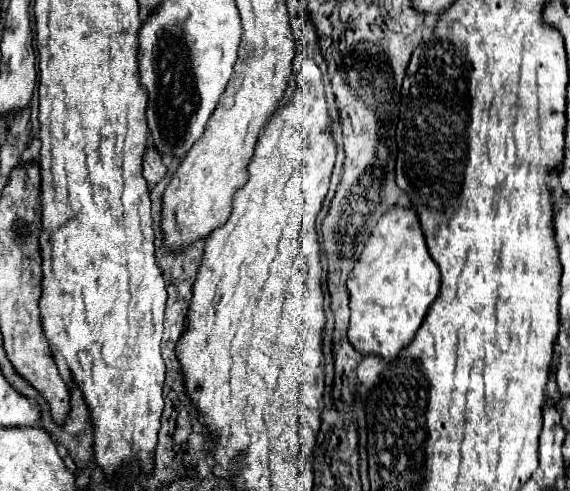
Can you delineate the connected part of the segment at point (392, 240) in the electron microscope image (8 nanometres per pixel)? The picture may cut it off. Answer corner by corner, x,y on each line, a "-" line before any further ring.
393,205
375,225
359,261
347,279
351,297
349,341
359,353
375,353
393,361
421,327
425,313
437,297
441,273
423,239
419,215
413,207

